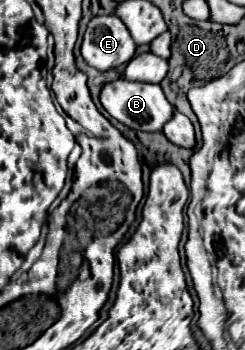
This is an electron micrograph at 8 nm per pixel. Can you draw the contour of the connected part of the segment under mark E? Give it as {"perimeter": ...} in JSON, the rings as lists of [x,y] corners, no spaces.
{"perimeter":[[[94,16],[88,22],[82,40],[82,56],[92,68],[110,70],[126,64],[132,60],[134,50],[136,44],[118,16]]]}

